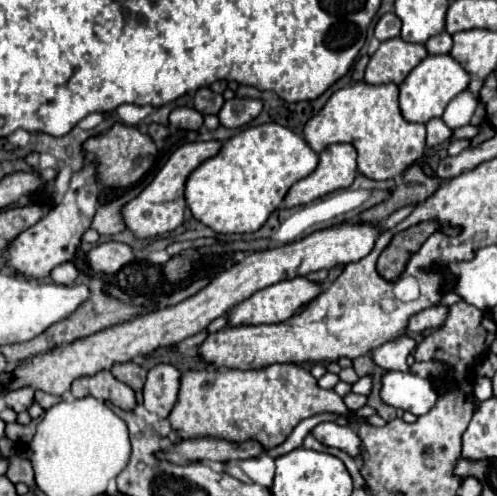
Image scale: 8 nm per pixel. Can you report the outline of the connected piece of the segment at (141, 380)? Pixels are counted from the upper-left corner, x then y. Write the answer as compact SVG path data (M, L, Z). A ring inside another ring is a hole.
M123 362L123 364L113 364L111 366L111 374L125 382L127 386L131 386L135 392L141 392L143 390L143 384L145 384L145 376L147 376L147 370L135 362Z

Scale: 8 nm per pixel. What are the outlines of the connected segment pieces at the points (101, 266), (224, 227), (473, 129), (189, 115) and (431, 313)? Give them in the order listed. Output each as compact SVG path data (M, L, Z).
M103 242L99 246L93 246L87 252L87 266L93 272L115 274L119 268L123 268L131 260L133 260L131 248L121 242Z
M259 124L223 142L221 150L199 164L185 182L185 204L191 214L217 234L259 230L279 208L287 190L317 168L319 156L293 130L279 124Z
M467 124L467 126L455 128L449 140L451 140L451 142L453 142L453 140L471 140L477 132L479 132L479 126L471 126L471 124Z
M181 106L171 112L169 122L179 128L185 128L185 130L197 130L203 124L203 116L191 106Z
M445 306L425 308L425 310L421 310L421 312L417 312L415 316L409 318L407 330L409 332L423 332L423 330L439 328L439 324L443 324L443 312L447 312Z

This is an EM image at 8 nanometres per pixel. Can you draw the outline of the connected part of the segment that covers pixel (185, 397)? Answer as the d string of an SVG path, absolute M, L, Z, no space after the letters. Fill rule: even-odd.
M271 364L259 370L233 370L233 368L205 368L189 370L181 374L181 388L177 402L169 414L171 426L179 432L181 438L199 438L199 436L227 436L227 440L259 440L265 450L279 446L293 428L319 412L347 414L343 398L333 390L323 390L317 386L317 380L295 364Z

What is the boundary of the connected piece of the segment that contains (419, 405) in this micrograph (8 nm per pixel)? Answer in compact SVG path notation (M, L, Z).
M387 372L381 376L379 396L387 406L421 416L435 404L435 386L431 380L409 372Z

